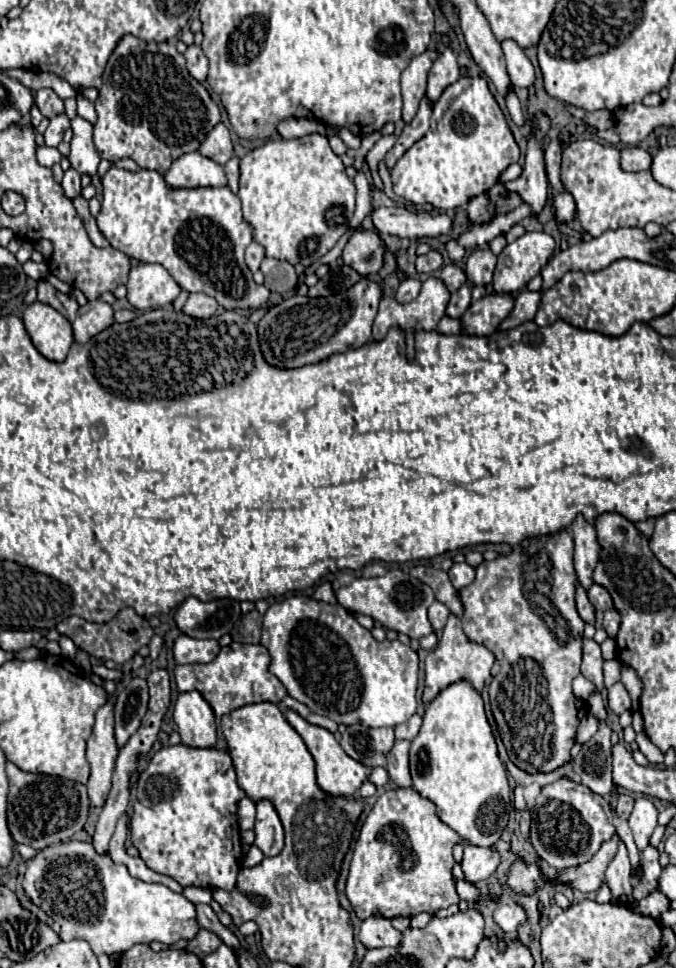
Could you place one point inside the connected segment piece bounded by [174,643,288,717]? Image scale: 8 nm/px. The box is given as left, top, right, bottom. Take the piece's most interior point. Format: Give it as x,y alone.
239,676

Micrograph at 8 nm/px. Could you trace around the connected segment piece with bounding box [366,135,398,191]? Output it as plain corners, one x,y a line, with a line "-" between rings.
382,135
380,141
378,141
378,143
368,151
368,155
366,155
366,163
370,165
370,169
372,169
372,177
374,177
374,189
384,191
384,185
382,185
378,173
376,173
376,165
378,165
378,161
380,161
380,159
394,147
396,141
398,141
396,135

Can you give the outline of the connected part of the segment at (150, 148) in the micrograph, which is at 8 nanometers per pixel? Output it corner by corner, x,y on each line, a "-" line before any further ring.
134,35
122,37
116,45
114,53
110,55
104,75
102,87
96,99
96,113
98,121
94,125
94,145
102,159
110,163
118,159
134,159
138,167
156,169
166,173
170,165
192,151
198,151
198,145
206,139
206,133
220,123
220,109
212,101
210,93
200,81
194,81
186,69
184,55
170,43
146,43

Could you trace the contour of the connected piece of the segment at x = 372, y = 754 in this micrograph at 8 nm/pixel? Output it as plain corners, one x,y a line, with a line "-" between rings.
350,725
342,733
340,741
342,749
362,765
374,769
378,765
386,765
386,755
394,747
394,729
392,727
380,727
370,729
366,725

